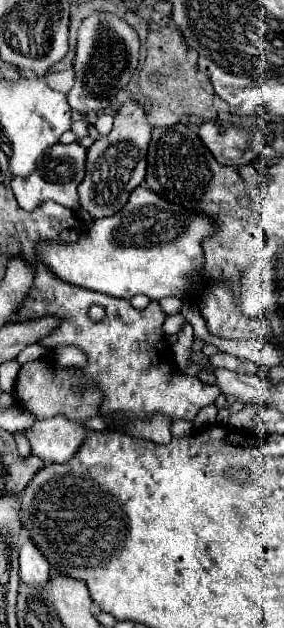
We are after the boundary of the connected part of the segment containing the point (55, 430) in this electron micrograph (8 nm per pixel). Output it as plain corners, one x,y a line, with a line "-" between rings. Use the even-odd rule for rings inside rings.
67,418
37,420
29,430
25,430
25,436
31,442
31,452
49,464
67,462
87,434
89,430
83,424
69,422

